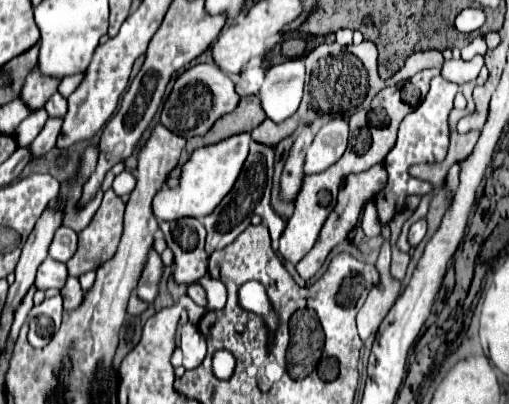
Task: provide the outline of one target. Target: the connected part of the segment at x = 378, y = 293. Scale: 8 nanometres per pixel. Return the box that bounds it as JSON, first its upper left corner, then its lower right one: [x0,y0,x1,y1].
[357,224,401,342]

